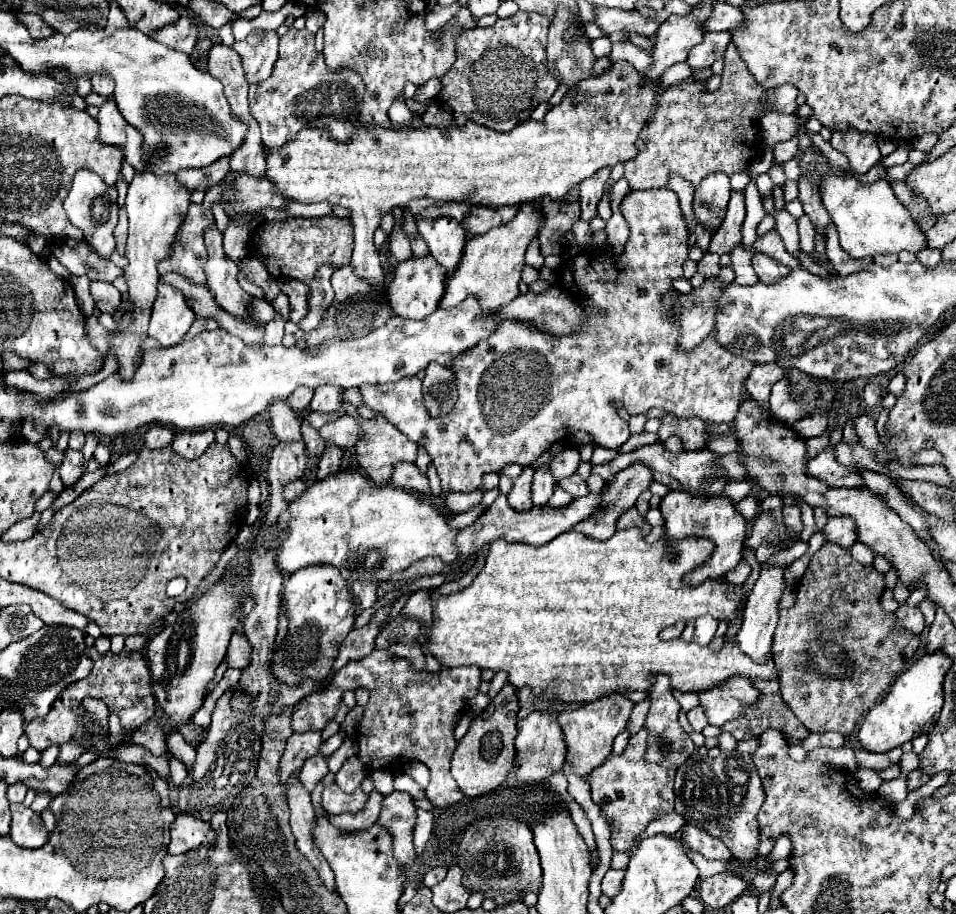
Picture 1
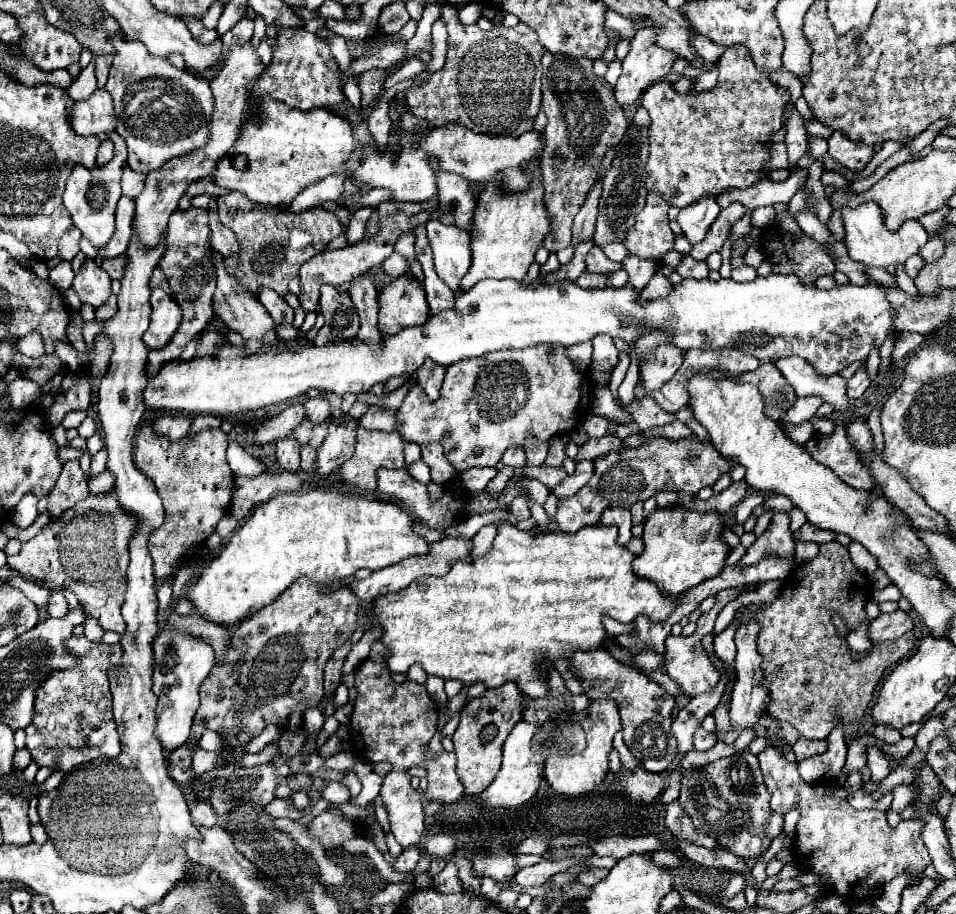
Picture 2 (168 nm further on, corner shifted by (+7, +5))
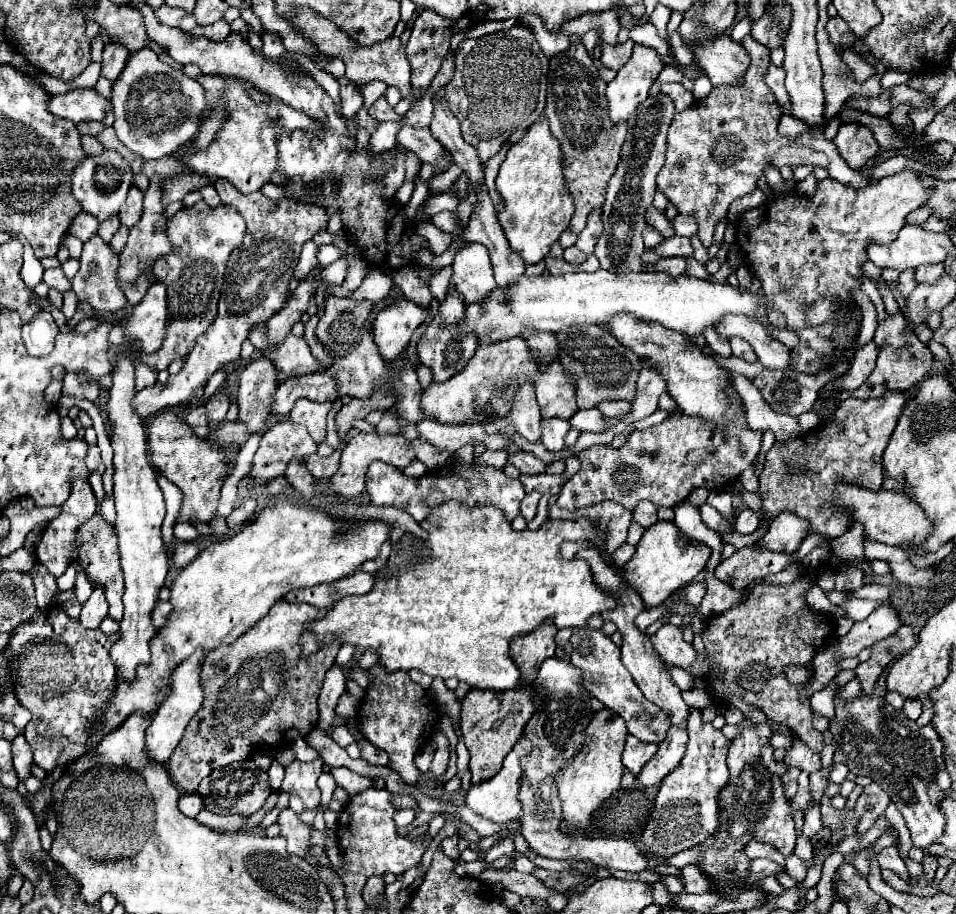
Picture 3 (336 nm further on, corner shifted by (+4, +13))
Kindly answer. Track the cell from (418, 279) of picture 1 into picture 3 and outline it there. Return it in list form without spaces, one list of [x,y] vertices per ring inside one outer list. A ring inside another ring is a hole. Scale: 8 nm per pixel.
[[[406,297],[378,311],[372,333],[386,361],[394,361],[394,357],[398,357],[406,349],[414,329],[426,321],[428,313],[428,309],[416,305]]]

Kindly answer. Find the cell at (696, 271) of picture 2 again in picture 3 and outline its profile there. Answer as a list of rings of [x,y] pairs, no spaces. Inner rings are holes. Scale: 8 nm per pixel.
[[[664,257],[656,263],[656,271],[664,271],[668,275],[680,275],[686,271],[686,257]]]

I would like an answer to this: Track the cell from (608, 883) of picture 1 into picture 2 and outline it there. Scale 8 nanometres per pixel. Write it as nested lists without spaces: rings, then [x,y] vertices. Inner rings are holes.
[[[585,869],[585,871],[579,873],[577,881],[583,883],[583,885],[587,885],[587,887],[591,887],[591,885],[595,885],[599,879],[603,879],[607,873],[609,873],[607,869]]]

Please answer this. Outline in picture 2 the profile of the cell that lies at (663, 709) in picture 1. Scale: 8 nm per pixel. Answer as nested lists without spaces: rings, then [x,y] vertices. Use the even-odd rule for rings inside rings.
[[[603,647],[593,649],[591,653],[575,653],[575,657],[571,657],[571,673],[581,681],[583,693],[591,701],[611,699],[617,703],[623,725],[623,741],[647,771],[663,773],[671,767],[677,757],[677,741],[671,733],[671,711],[675,707],[675,699],[669,697],[663,687],[653,683],[643,673],[621,665]]]

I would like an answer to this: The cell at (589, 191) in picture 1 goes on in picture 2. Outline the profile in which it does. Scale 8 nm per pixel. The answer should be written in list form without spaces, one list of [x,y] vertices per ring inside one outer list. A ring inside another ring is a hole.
[[[601,181],[595,183],[595,187],[589,191],[585,203],[581,205],[575,221],[573,221],[573,241],[571,245],[577,247],[583,241],[593,239],[595,233],[595,219],[597,219],[597,203],[601,195]]]

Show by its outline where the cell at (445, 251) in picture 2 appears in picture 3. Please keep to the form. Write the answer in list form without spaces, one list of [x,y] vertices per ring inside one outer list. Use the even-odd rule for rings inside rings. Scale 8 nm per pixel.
[[[466,243],[460,247],[452,261],[452,281],[456,291],[464,295],[466,303],[486,297],[496,285],[488,249],[480,243]]]

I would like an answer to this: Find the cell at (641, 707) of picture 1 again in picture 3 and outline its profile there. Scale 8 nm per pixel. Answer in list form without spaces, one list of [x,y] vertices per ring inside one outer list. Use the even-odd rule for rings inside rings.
[[[626,735],[626,745],[624,745],[624,755],[622,755],[622,763],[624,767],[628,767],[632,771],[632,775],[640,775],[640,771],[644,769],[644,765],[654,757],[658,745],[646,745],[642,741],[638,741],[634,735]]]

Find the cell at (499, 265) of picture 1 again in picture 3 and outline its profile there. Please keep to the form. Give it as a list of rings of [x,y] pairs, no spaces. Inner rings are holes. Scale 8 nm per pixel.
[[[540,117],[526,135],[510,147],[506,161],[500,165],[496,177],[496,189],[502,197],[502,211],[498,221],[510,243],[510,249],[522,257],[526,265],[534,265],[544,259],[550,245],[568,227],[574,213],[574,201],[566,191],[562,175],[560,143],[552,137],[546,117]]]

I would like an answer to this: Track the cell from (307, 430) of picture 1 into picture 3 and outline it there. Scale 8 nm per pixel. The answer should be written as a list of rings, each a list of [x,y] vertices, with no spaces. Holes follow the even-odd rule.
[[[334,451],[328,457],[320,457],[316,453],[306,457],[306,467],[318,481],[330,479],[338,471],[338,463],[340,463],[340,453],[338,451]]]

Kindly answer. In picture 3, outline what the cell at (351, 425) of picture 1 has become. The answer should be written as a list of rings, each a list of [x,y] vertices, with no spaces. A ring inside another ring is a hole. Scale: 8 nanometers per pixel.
[[[290,419],[278,421],[262,433],[260,447],[252,461],[250,477],[266,483],[278,475],[284,475],[286,463],[294,457],[308,457],[318,449],[308,429],[292,423]]]

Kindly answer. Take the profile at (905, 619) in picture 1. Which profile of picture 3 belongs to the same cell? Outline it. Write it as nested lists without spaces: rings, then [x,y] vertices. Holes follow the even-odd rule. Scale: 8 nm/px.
[[[880,605],[864,621],[854,623],[848,635],[840,637],[838,653],[840,657],[856,657],[864,647],[872,647],[876,641],[882,641],[896,633],[902,627],[902,621],[894,607]]]

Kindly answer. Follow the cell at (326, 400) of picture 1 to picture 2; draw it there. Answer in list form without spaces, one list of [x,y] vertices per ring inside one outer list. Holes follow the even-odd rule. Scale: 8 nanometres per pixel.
[[[315,397],[315,399],[305,401],[305,419],[319,425],[319,423],[327,421],[329,417],[331,417],[331,407],[323,397]]]

